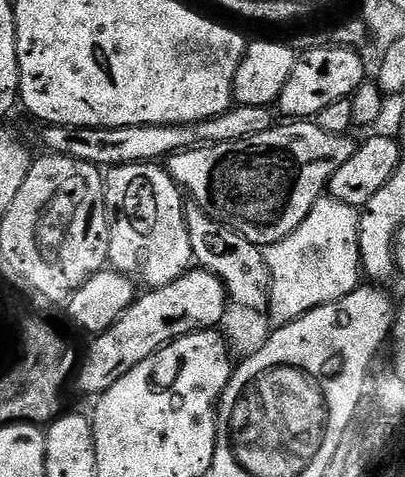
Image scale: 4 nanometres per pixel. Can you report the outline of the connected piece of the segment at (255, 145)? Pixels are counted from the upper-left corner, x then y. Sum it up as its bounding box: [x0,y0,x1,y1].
[167,119,355,247]

